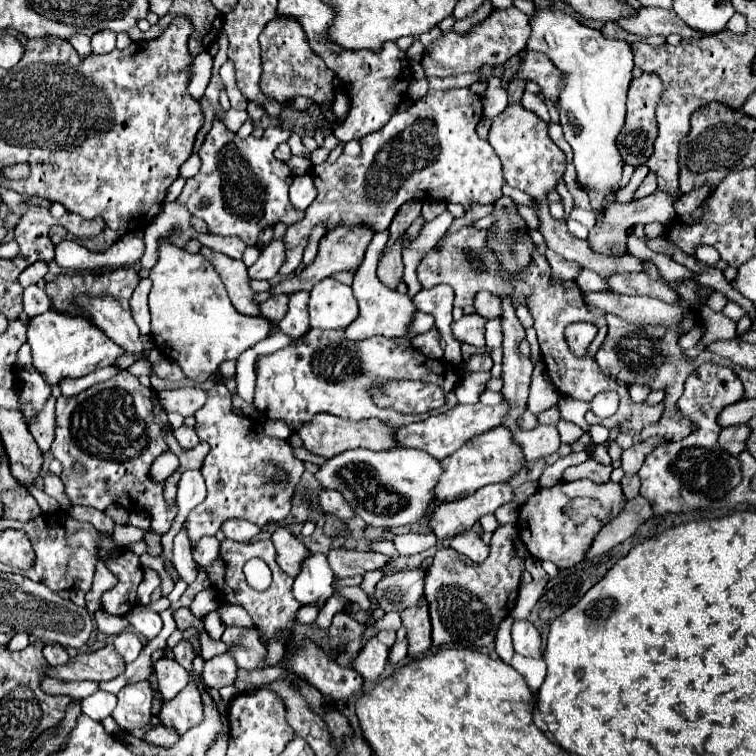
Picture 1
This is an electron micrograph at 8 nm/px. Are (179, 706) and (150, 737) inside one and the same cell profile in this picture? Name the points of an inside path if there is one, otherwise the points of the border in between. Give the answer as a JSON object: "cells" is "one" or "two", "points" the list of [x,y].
{"cells":"two","points":[[156,722],[171,727],[176,732],[176,735],[179,735],[180,737]]}

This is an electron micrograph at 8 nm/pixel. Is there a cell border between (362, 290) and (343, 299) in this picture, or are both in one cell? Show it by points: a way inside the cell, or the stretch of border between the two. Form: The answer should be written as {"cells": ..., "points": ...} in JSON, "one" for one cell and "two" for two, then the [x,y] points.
{"cells":"two","points":[[344,329],[359,315],[359,307],[351,287]]}

